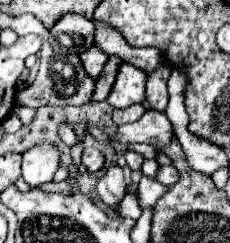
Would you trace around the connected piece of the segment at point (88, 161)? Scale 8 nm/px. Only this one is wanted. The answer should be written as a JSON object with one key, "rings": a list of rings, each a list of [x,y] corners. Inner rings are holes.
{"rings":[[[85,148],[83,150],[83,166],[89,170],[89,172],[97,172],[103,168],[103,154],[97,150],[97,148]]]}

